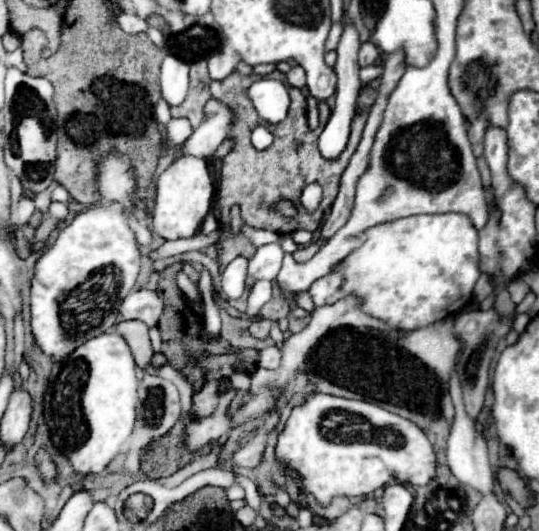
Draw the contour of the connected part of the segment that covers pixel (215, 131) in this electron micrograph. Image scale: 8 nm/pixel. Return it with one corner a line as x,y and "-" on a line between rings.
212,98
206,104
204,112
208,114
208,120
204,120
190,134
190,138
178,148
178,152
174,154
174,160
182,158
182,156
194,156
194,158
206,160
214,154
214,150
220,146
220,142
224,138
228,138
230,124
234,120
232,110
224,102
218,102
216,98

